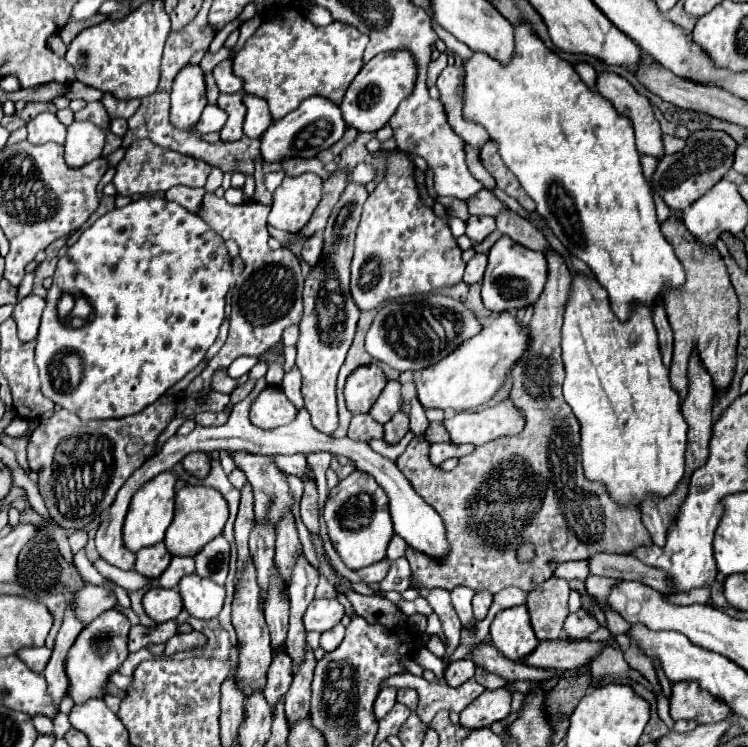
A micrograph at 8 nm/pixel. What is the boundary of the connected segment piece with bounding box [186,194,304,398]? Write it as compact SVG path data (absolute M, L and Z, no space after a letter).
M206 194L202 202L200 216L220 234L222 238L232 238L240 246L240 258L244 260L244 272L238 276L232 290L232 316L228 340L222 350L208 362L208 366L190 382L186 388L188 396L200 398L210 392L210 382L214 372L228 368L240 356L260 356L268 346L280 342L282 332L290 324L298 324L302 318L302 288L304 276L300 270L300 260L286 248L270 250L266 216L270 208L258 202L230 206L224 198Z

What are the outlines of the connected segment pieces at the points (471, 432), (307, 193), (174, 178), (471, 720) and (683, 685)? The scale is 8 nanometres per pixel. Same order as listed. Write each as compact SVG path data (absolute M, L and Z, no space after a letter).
M500 402L480 412L458 412L444 420L452 444L472 444L474 448L506 434L518 434L524 418L512 402Z
M316 174L284 176L282 184L274 192L272 212L268 222L284 232L298 234L300 228L310 220L314 208L322 198L322 180Z
M136 140L128 146L126 156L116 166L114 186L116 186L118 194L122 194L122 196L148 194L148 192L156 192L156 190L166 192L168 188L178 186L178 184L204 186L210 170L212 170L212 166L202 162L202 160L184 156L184 154L168 150L168 148L160 148L160 146L156 146L154 142L148 142L148 140Z
M504 688L486 690L470 706L464 708L464 712L460 714L460 724L468 730L490 728L494 722L504 720L510 714L510 700L512 696Z
M676 682L672 686L670 716L674 720L700 720L700 718L704 718L704 722L710 724L710 722L724 720L730 712L732 712L732 708L726 702L720 702L720 698L712 698L712 694L708 694L708 690L700 690L700 686L696 686L696 682Z

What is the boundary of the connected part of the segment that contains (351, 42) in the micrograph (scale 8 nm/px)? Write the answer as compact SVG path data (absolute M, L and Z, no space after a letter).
M278 4L272 18L266 18L236 54L232 72L244 80L246 92L268 102L272 120L280 120L310 96L322 96L340 104L344 92L364 66L362 54L366 44L368 36L350 24L332 22L328 26L314 26L296 8Z

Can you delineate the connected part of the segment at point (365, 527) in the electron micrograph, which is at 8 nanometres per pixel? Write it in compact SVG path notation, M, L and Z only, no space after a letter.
M356 470L344 478L326 500L324 520L334 548L348 568L360 570L386 558L386 548L394 536L394 530L388 512L388 496L372 476Z

